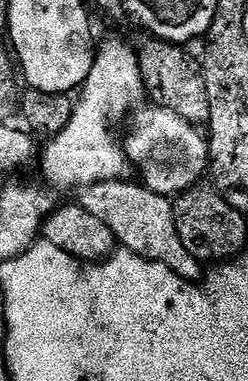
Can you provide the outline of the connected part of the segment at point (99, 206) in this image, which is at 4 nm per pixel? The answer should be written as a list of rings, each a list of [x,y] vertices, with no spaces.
[[[139,181],[95,182],[79,191],[78,205],[86,208],[97,220],[102,220],[110,232],[114,232],[117,243],[123,249],[134,252],[146,260],[166,264],[187,282],[199,283],[202,278],[202,263],[182,245],[182,236],[174,224],[173,199],[166,194],[150,192]]]

